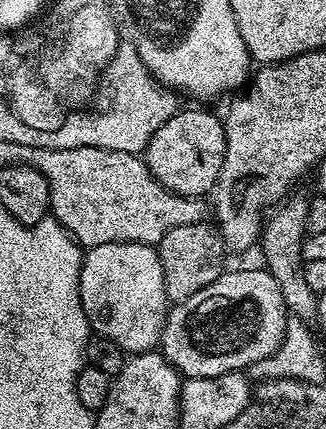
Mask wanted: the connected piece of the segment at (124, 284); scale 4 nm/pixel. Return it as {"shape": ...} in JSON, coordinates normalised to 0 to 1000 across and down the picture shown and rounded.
{"shape":[[[331,564],[319,573],[261,580],[239,674],[258,732],[298,781],[356,797],[356,807],[368,807],[390,825],[454,821],[488,809],[515,702],[503,676],[503,629],[491,620],[482,576],[417,564]]]}

